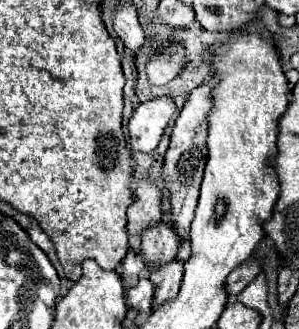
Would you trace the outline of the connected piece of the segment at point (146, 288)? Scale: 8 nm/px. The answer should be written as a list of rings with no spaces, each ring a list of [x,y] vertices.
[[[142,278],[140,284],[136,284],[134,288],[130,288],[130,292],[126,292],[126,300],[128,304],[140,308],[140,312],[150,312],[154,300],[154,284],[148,278]]]

